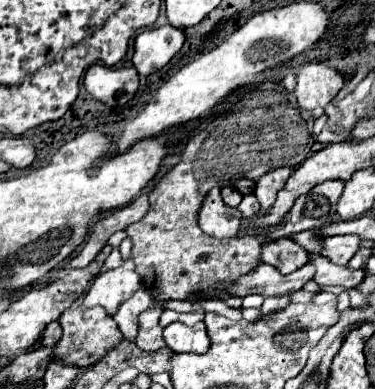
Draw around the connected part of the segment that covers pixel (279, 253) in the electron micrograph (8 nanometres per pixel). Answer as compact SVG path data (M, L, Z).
M289 237L263 243L263 263L273 265L279 273L289 275L309 261L309 253Z

